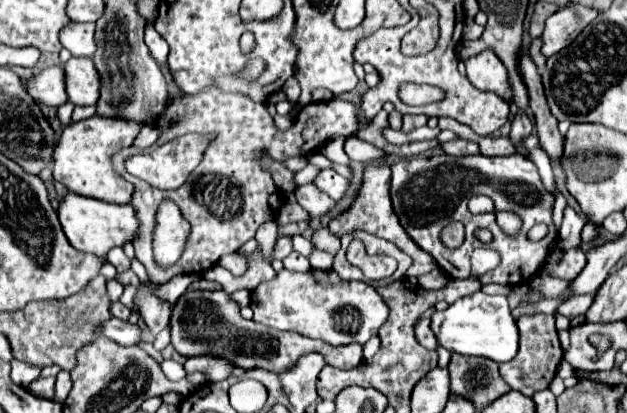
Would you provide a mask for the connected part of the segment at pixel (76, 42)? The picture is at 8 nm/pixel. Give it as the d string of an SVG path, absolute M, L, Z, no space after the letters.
M69 22L69 26L65 26L65 30L61 30L61 44L73 56L93 56L97 50L95 24Z

